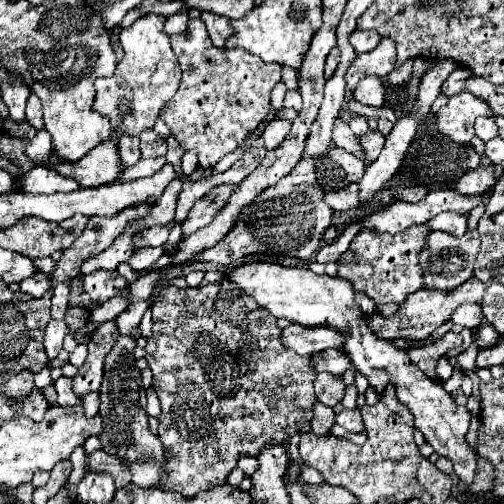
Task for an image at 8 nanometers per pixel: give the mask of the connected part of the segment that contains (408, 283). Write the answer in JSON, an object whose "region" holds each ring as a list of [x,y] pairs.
{"region":[[[413,226],[399,234],[379,234],[373,230],[361,230],[349,250],[353,252],[353,262],[339,262],[339,278],[353,284],[355,290],[365,292],[377,304],[377,312],[383,316],[393,316],[397,308],[407,300],[409,294],[423,288],[423,268],[419,266],[419,252],[425,248],[427,236],[433,230],[427,226]]]}

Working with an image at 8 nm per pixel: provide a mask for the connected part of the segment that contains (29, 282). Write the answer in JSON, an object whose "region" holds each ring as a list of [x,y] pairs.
{"region":[[[35,272],[35,276],[25,278],[25,280],[23,280],[19,286],[21,286],[21,292],[31,294],[33,298],[41,298],[41,296],[43,296],[43,294],[49,290],[51,282],[49,282],[47,274],[43,274],[43,272]]]}

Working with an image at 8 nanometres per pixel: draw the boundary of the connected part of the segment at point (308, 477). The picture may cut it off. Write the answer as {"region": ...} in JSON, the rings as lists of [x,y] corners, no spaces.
{"region":[[[305,466],[305,468],[303,468],[301,478],[303,478],[307,484],[313,484],[313,486],[321,486],[321,484],[325,482],[325,480],[321,478],[321,474],[317,474],[315,468],[311,468],[311,466]]]}

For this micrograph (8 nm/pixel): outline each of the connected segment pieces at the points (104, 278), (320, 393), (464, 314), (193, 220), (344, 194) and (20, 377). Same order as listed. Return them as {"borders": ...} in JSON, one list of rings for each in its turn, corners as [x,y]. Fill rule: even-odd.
{"borders":[[[[95,270],[83,276],[83,284],[91,300],[97,304],[103,304],[109,298],[113,298],[115,294],[119,294],[127,286],[127,280],[119,276],[117,270]]],[[[319,372],[315,378],[315,394],[321,404],[339,404],[345,394],[343,376],[329,376],[327,372]]],[[[461,304],[457,312],[453,312],[451,322],[455,326],[465,326],[465,328],[477,328],[483,322],[483,312],[481,304]]],[[[221,184],[221,186],[215,186],[211,192],[207,192],[201,200],[195,202],[189,216],[183,220],[183,232],[191,234],[197,228],[211,224],[213,218],[217,216],[217,212],[221,212],[221,208],[227,204],[227,200],[233,192],[235,192],[233,184]]],[[[349,184],[337,192],[327,192],[323,200],[331,210],[339,210],[339,212],[357,208],[357,184]]],[[[21,372],[7,382],[5,392],[11,400],[23,400],[31,392],[31,388],[33,388],[33,374]]]]}

